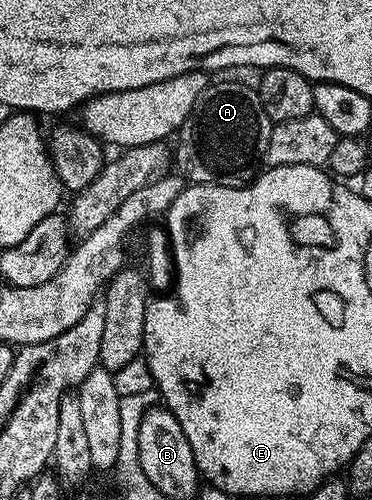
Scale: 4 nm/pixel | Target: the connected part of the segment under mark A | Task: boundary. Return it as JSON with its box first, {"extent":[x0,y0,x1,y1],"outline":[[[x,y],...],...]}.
{"extent":[174,82,273,186],"outline":[[[236,82],[210,84],[178,131],[176,146],[174,142],[175,169],[188,184],[246,186],[261,173],[273,125],[253,91],[251,94]]]}

